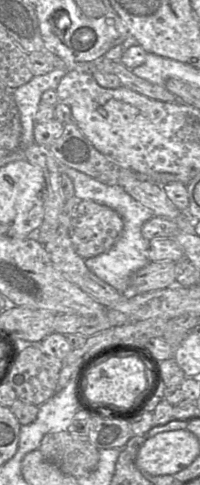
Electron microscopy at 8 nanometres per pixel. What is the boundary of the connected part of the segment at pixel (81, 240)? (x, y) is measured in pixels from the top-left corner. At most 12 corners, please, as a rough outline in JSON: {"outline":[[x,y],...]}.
{"outline":[[92,200],[73,209],[70,239],[83,259],[108,251],[121,216]]}

